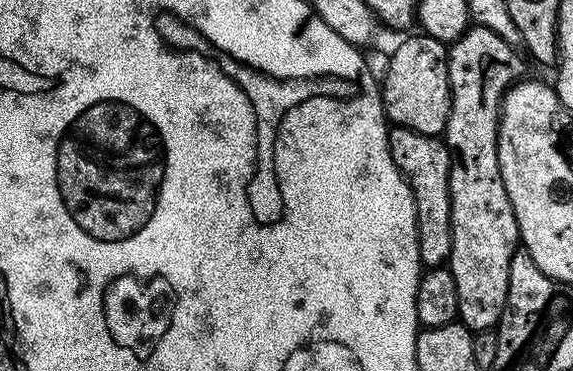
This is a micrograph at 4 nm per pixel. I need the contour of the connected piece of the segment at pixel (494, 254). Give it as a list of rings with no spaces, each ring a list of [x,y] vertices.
[[[475,24],[469,25],[467,32],[448,46],[452,107],[442,135],[452,151],[452,247],[447,267],[458,288],[459,321],[473,332],[491,331],[499,323],[510,284],[510,260],[520,242],[518,220],[510,196],[506,196],[498,164],[498,128],[504,93],[525,77],[523,61],[521,51],[512,50],[498,32]]]

